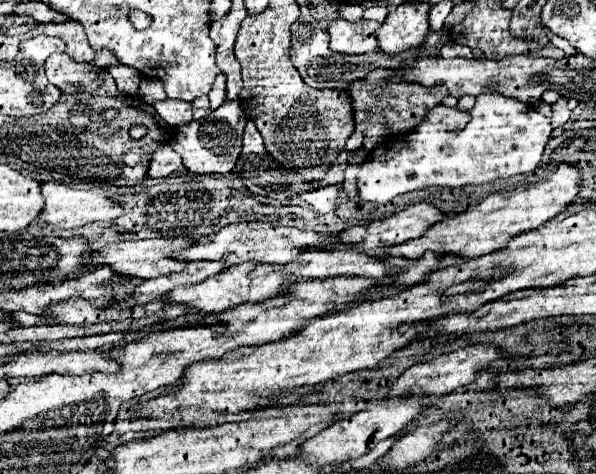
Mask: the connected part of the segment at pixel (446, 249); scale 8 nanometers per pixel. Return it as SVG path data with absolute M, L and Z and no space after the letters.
M560 164L558 170L548 178L526 186L518 186L516 190L510 192L490 194L480 204L466 208L462 214L436 222L434 226L430 226L430 230L426 230L426 234L422 234L422 238L390 246L386 252L378 254L378 258L402 256L408 260L416 260L422 258L426 250L432 250L438 256L454 254L462 258L478 258L494 250L502 250L508 246L510 238L528 230L536 230L544 222L556 218L576 198L578 190L580 190L580 170L570 164Z

